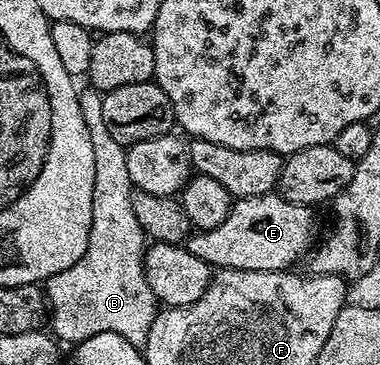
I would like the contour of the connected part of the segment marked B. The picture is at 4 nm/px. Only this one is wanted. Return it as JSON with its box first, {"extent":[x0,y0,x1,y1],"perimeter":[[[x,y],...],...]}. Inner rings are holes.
{"extent":[46,88,158,347],"perimeter":[[[95,88],[81,89],[79,117],[86,120],[86,141],[94,144],[94,200],[90,207],[88,223],[88,243],[86,252],[70,268],[58,270],[54,276],[46,279],[46,299],[50,307],[51,333],[61,343],[75,344],[90,340],[90,336],[98,336],[98,332],[118,332],[118,336],[126,336],[130,344],[144,347],[150,336],[150,324],[154,324],[158,313],[158,303],[154,292],[150,292],[150,284],[146,284],[144,275],[144,251],[146,235],[144,227],[138,224],[138,216],[134,216],[132,196],[134,187],[130,180],[130,172],[126,169],[127,149],[110,136],[102,116],[102,94]]]}

